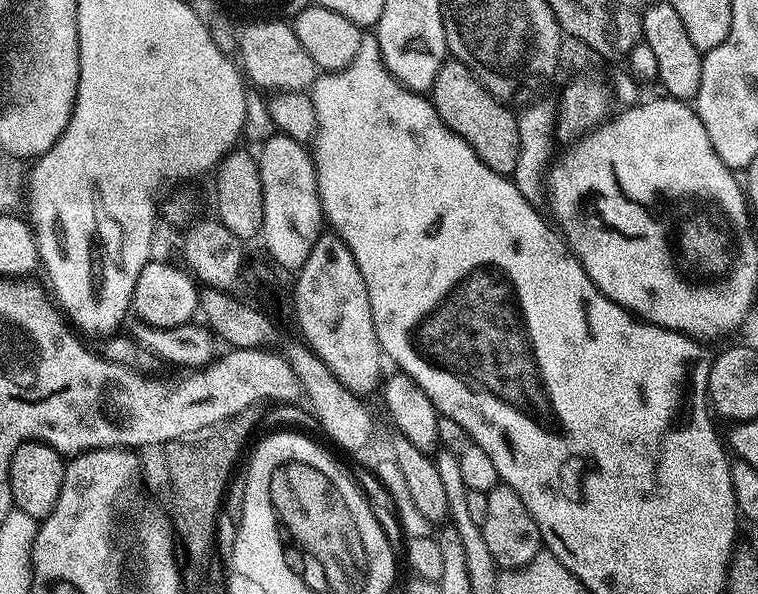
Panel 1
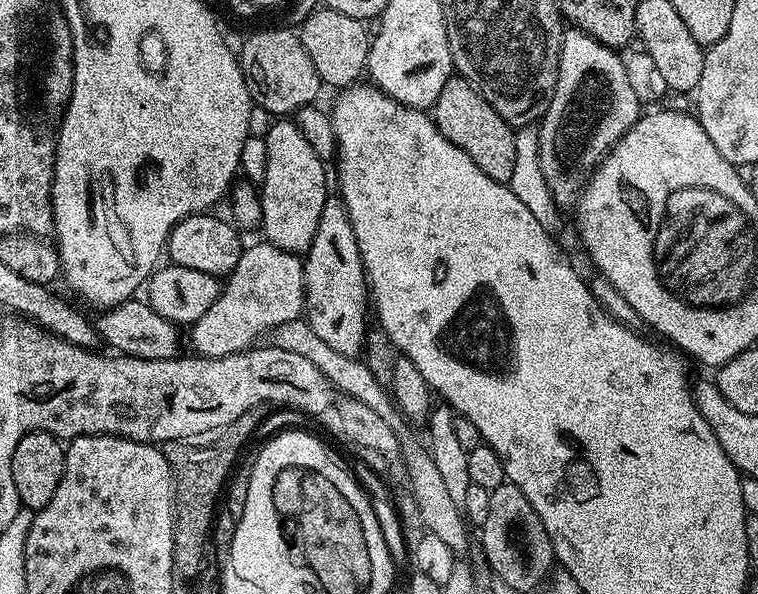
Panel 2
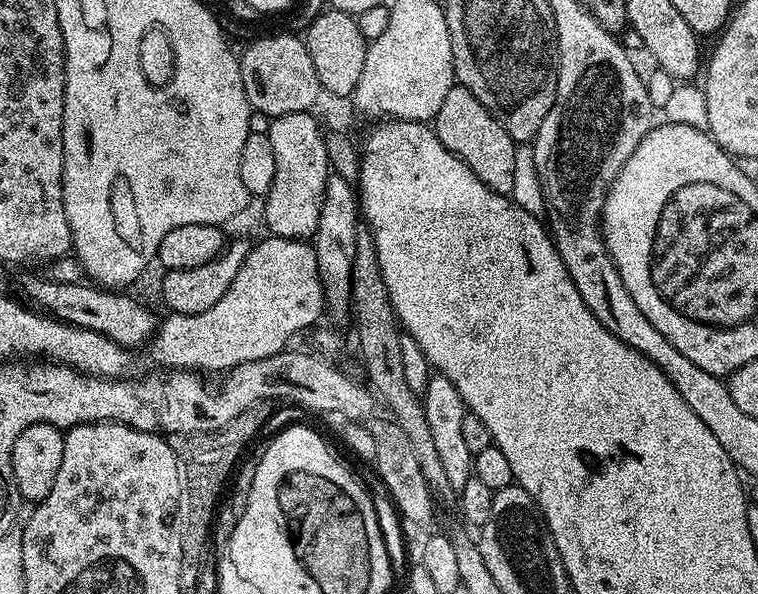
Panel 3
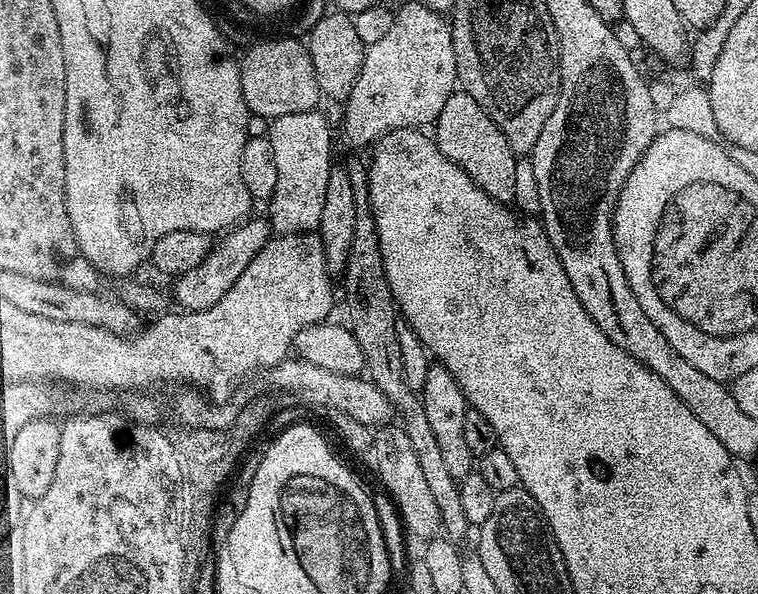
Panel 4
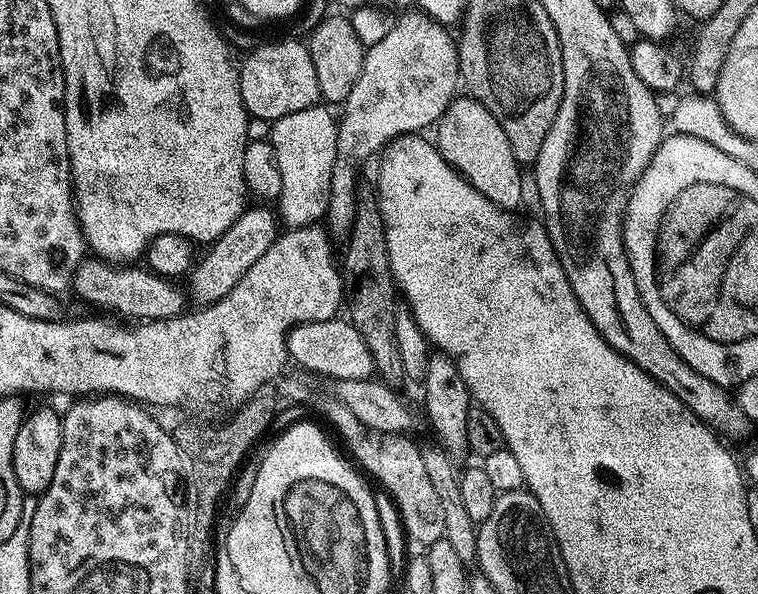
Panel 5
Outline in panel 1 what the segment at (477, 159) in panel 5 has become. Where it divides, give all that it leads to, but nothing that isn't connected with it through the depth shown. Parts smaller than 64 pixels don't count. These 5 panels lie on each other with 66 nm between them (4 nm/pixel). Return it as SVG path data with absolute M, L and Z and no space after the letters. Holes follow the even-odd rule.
M451 58L445 59L438 78L432 83L430 99L434 110L438 110L438 118L442 118L445 126L464 139L474 154L478 154L478 158L490 166L490 170L511 177L518 164L519 142L517 113L509 105L495 100L476 81L469 68Z

